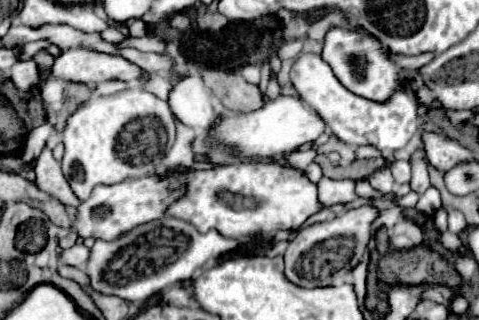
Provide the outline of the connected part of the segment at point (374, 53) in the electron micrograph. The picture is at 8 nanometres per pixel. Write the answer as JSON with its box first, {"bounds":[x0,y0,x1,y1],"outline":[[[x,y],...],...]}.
{"bounds":[322,29,406,101],"outline":[[[330,29],[324,41],[324,51],[322,51],[322,59],[332,67],[336,79],[352,93],[366,97],[366,99],[376,99],[376,101],[384,101],[388,99],[388,95],[392,95],[392,91],[398,89],[406,89],[400,79],[404,77],[404,73],[390,61],[390,57],[386,55],[388,49],[378,41],[372,39],[372,35],[358,31],[358,29]]]}

